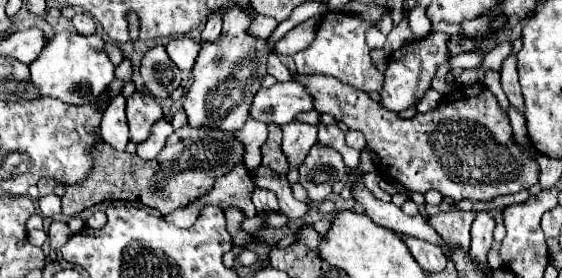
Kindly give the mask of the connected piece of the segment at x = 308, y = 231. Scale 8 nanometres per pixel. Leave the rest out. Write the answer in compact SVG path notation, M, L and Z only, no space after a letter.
M303 225L303 229L301 229L301 239L299 239L299 241L305 243L313 253L317 253L317 247L319 247L321 239L323 239L323 235L317 233L311 225Z

